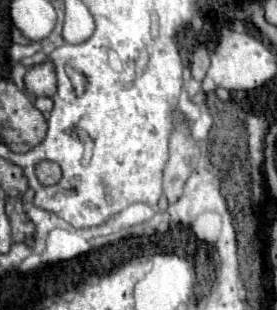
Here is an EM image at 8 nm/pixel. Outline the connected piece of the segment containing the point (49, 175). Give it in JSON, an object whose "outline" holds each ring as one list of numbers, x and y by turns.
{"outline":[[36,168,36,178,40,180,40,184,52,186,52,184,56,184,60,180,60,174,56,170,52,170,52,168]]}

